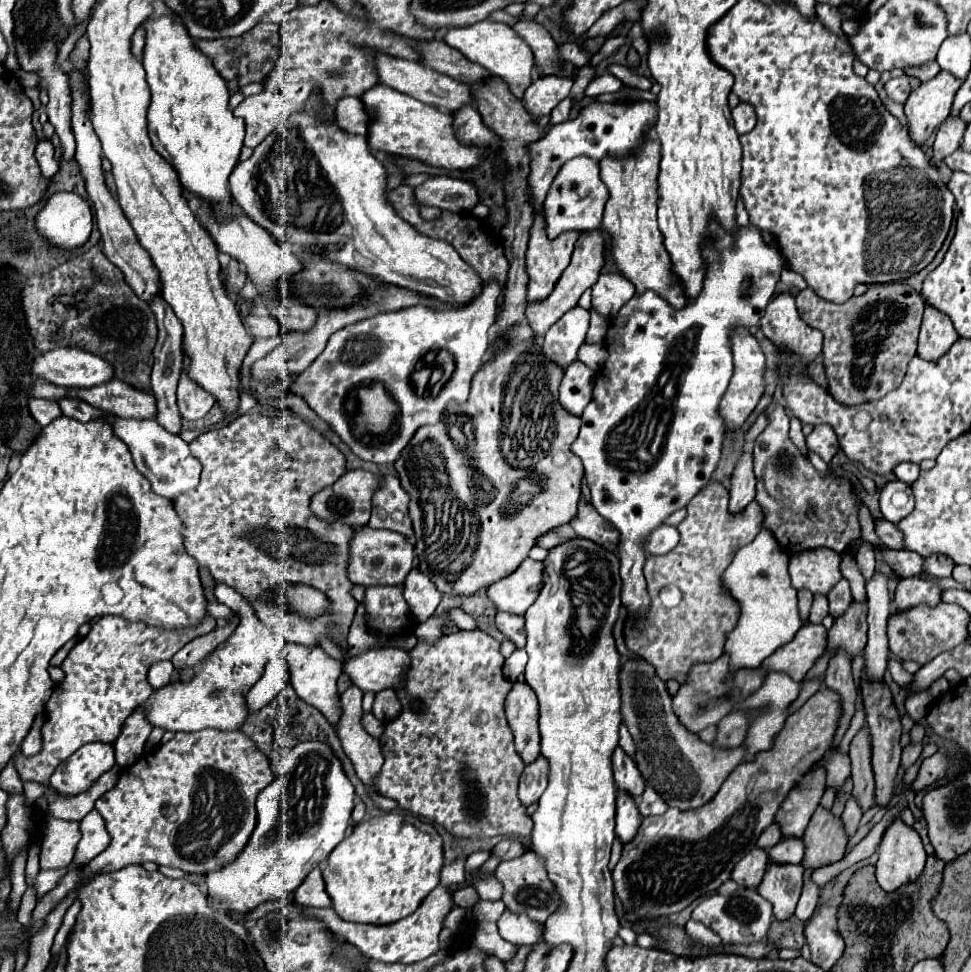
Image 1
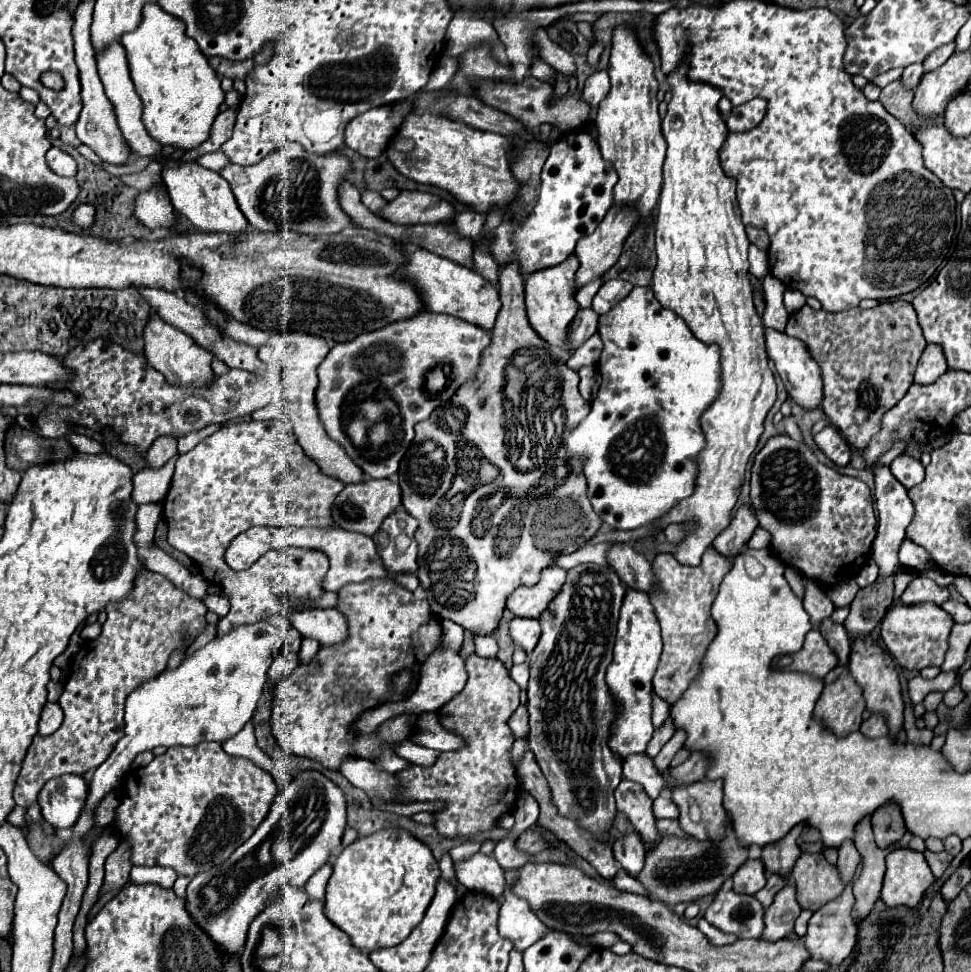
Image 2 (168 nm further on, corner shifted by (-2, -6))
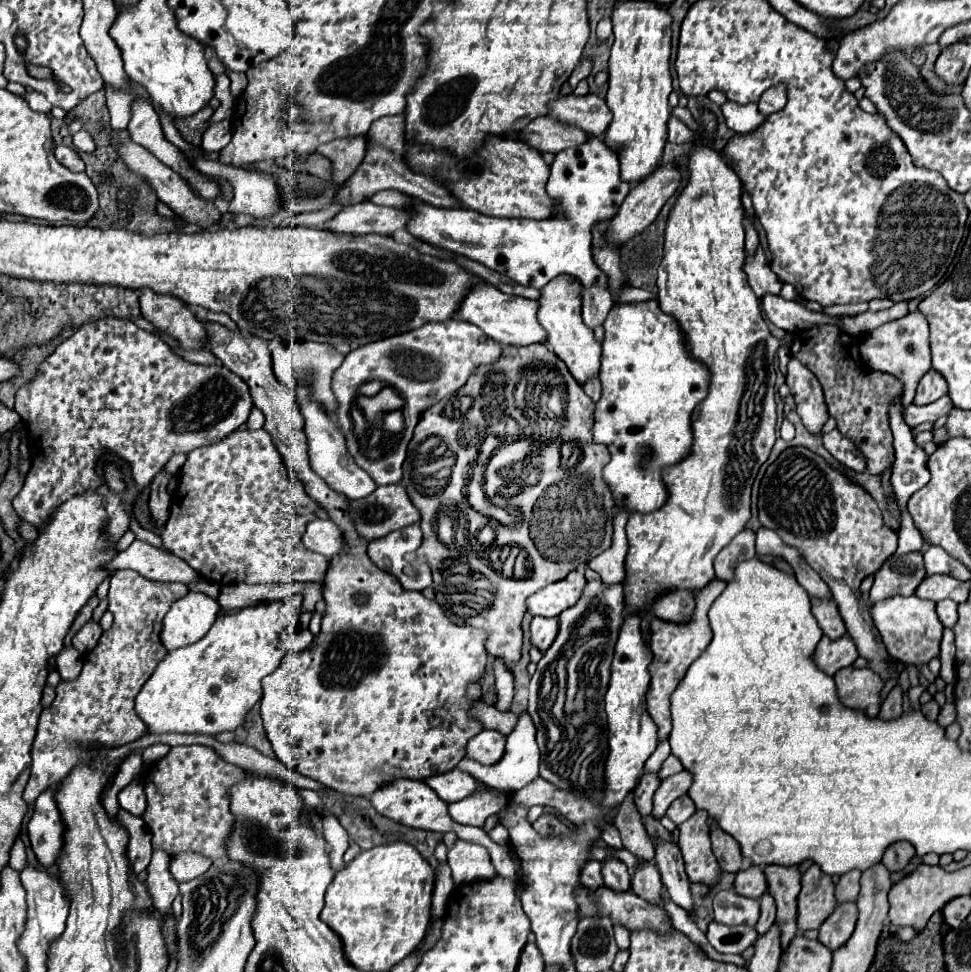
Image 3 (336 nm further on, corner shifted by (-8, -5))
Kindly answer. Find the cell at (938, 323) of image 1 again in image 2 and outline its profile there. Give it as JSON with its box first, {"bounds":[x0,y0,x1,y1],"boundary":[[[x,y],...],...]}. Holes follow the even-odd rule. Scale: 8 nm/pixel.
{"bounds":[915,345,947,385],"boundary":[[[927,345],[921,359],[919,359],[917,371],[915,371],[915,383],[931,385],[945,371],[947,371],[947,361],[945,361],[943,351],[939,349],[939,345]]]}

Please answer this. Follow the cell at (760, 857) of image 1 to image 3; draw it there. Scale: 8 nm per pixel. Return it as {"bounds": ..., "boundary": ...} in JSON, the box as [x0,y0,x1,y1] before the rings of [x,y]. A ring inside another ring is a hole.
{"bounds":[735,866,767,898],"boundary":[[[749,866],[747,870],[737,872],[735,876],[735,890],[747,898],[759,898],[767,892],[767,880],[759,866]]]}

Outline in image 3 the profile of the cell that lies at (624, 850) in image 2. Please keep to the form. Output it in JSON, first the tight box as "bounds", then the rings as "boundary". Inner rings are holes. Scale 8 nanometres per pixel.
{"bounds":[631,860,663,906],"boundary":[[[645,860],[639,862],[631,878],[631,890],[637,892],[637,896],[643,896],[645,900],[661,906],[661,888],[663,888],[663,882],[657,866]]]}

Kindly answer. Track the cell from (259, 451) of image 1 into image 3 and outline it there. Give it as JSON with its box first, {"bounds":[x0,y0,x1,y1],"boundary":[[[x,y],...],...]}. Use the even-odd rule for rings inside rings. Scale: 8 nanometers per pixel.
{"bounds":[161,428,329,586],"boundary":[[[261,428],[261,430],[235,430],[229,436],[225,436],[223,440],[219,440],[217,444],[201,446],[201,448],[189,452],[187,462],[179,470],[179,478],[181,478],[181,482],[179,482],[177,492],[173,494],[171,508],[169,508],[169,520],[165,524],[161,538],[163,538],[163,546],[167,550],[171,550],[175,556],[183,558],[191,568],[195,568],[203,580],[221,586],[221,584],[237,584],[237,574],[239,574],[239,584],[289,584],[289,582],[317,582],[317,580],[325,578],[325,574],[329,570],[329,558],[315,554],[315,552],[309,552],[301,544],[301,536],[305,532],[305,526],[311,520],[317,520],[315,512],[321,510],[321,504],[317,504],[317,500],[313,500],[305,492],[305,484],[289,478],[289,468],[281,456],[279,448],[273,444],[271,434],[265,428]]]}

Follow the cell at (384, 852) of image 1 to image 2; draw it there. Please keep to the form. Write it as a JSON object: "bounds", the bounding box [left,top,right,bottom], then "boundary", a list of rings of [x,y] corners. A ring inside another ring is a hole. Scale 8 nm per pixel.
{"bounds":[323,829,441,951],"boundary":[[[383,829],[381,833],[357,839],[355,843],[345,847],[343,853],[337,857],[333,875],[327,883],[323,911],[329,921],[333,921],[341,931],[345,931],[351,937],[353,947],[357,947],[359,951],[393,947],[405,941],[409,933],[423,921],[425,909],[429,907],[435,895],[439,875],[441,875],[439,865],[427,845],[423,845],[403,829]]]}

